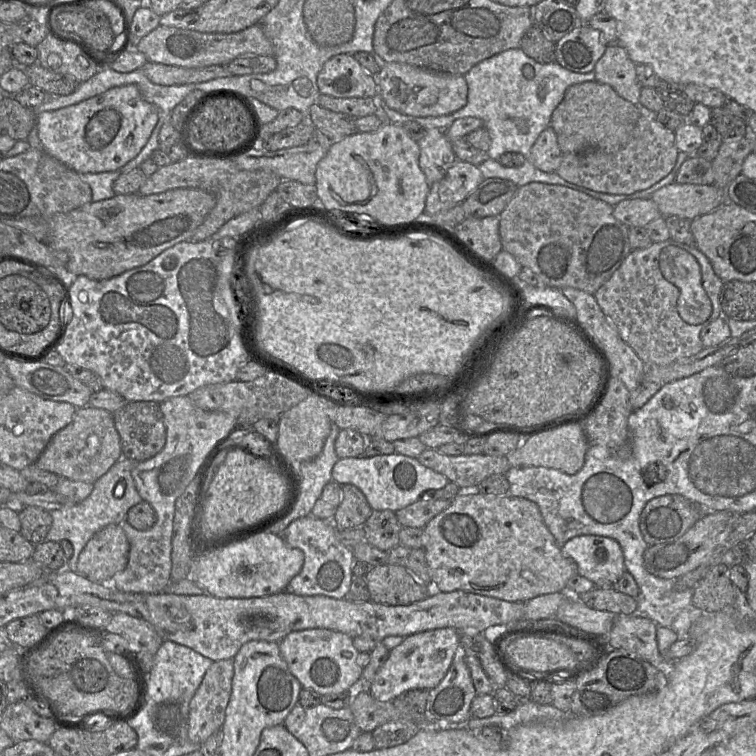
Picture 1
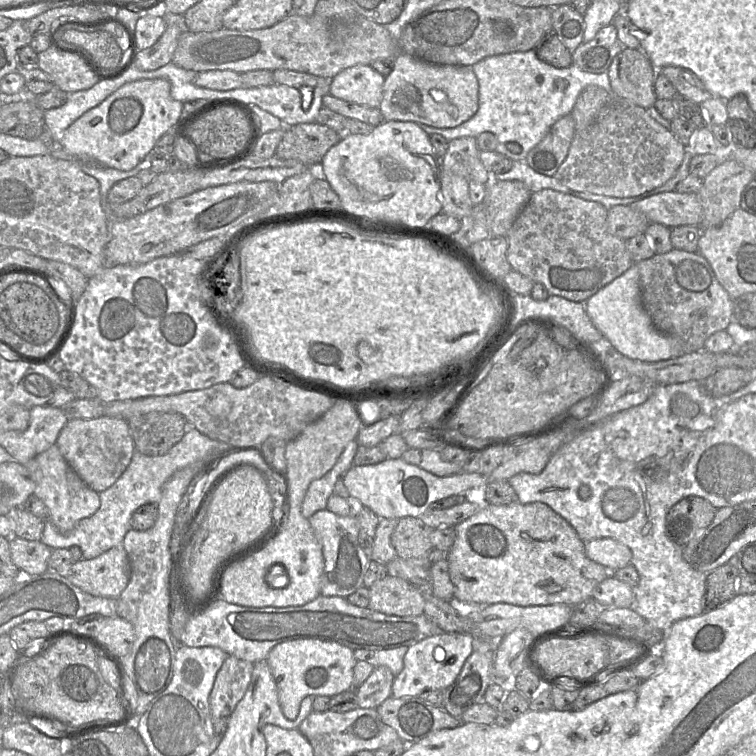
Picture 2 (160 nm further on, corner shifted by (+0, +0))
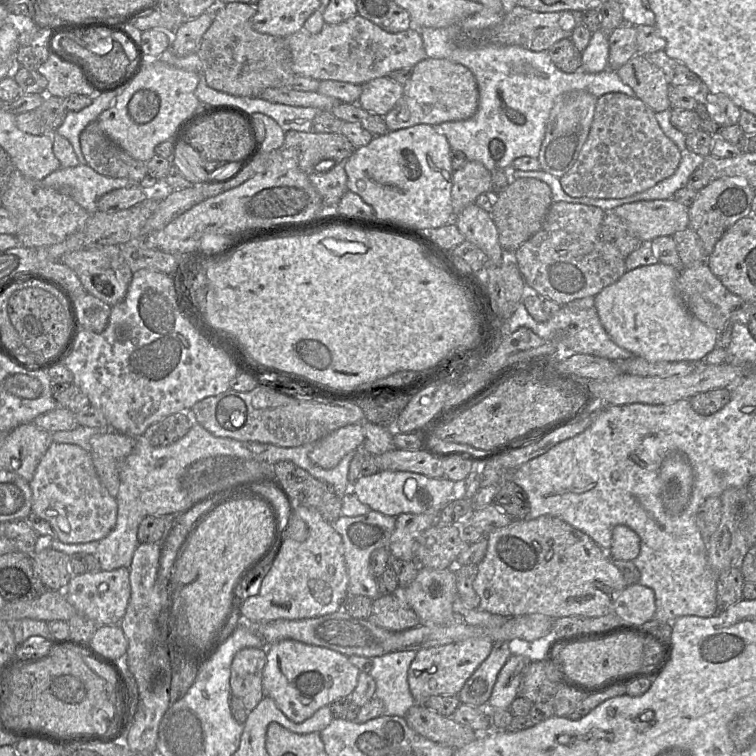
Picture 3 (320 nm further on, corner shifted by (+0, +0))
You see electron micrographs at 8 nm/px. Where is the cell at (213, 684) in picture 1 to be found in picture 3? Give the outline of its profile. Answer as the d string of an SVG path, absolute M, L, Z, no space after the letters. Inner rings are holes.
M261 648L239 651L231 663L230 689L234 697L241 699L248 711L263 699L263 670L267 653Z

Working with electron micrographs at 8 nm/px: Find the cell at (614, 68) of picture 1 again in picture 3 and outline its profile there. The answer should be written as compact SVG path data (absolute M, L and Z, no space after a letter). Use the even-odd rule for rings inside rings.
M637 54L616 70L621 80L630 86L635 96L655 113L671 109L665 73L644 55Z

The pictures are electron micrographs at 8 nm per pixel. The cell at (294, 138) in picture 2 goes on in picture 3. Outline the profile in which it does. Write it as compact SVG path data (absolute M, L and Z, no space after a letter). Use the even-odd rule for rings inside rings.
M294 130L285 133L283 147L299 149L299 167L307 175L315 171L328 171L334 164L344 163L356 150L341 133Z

